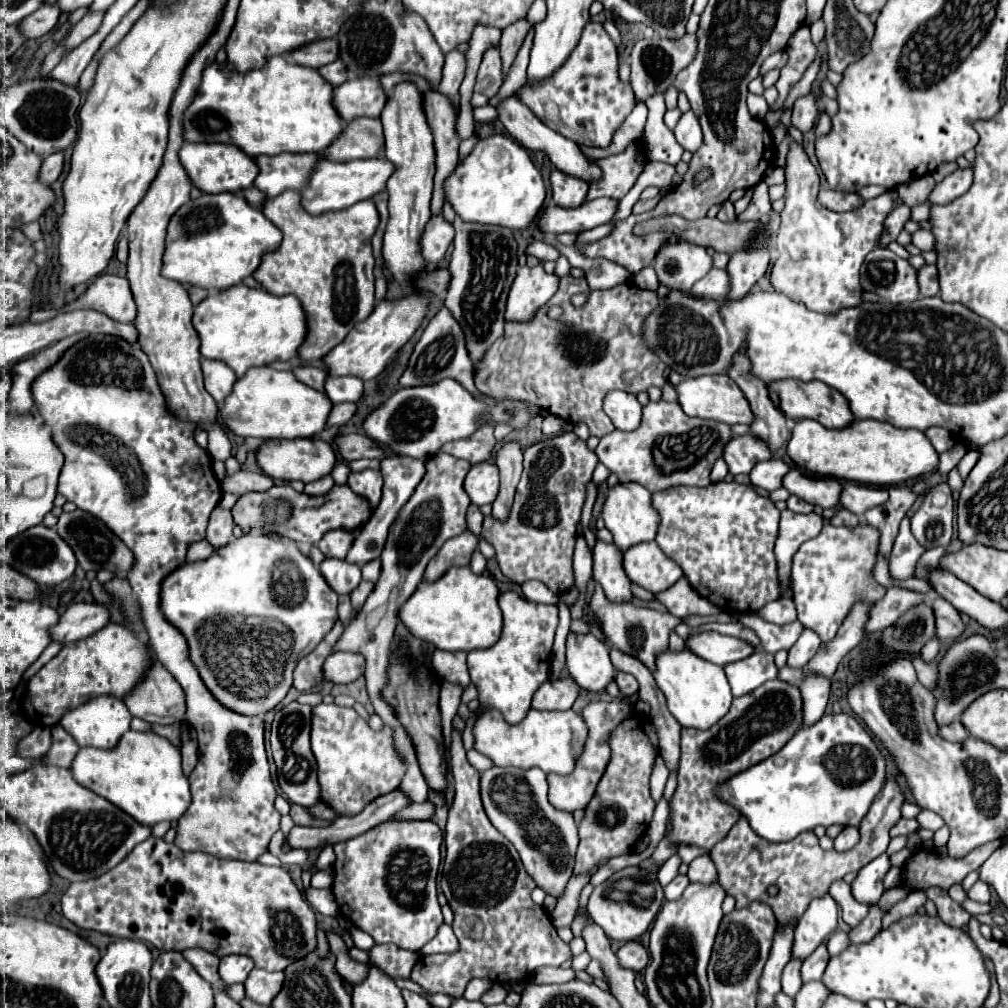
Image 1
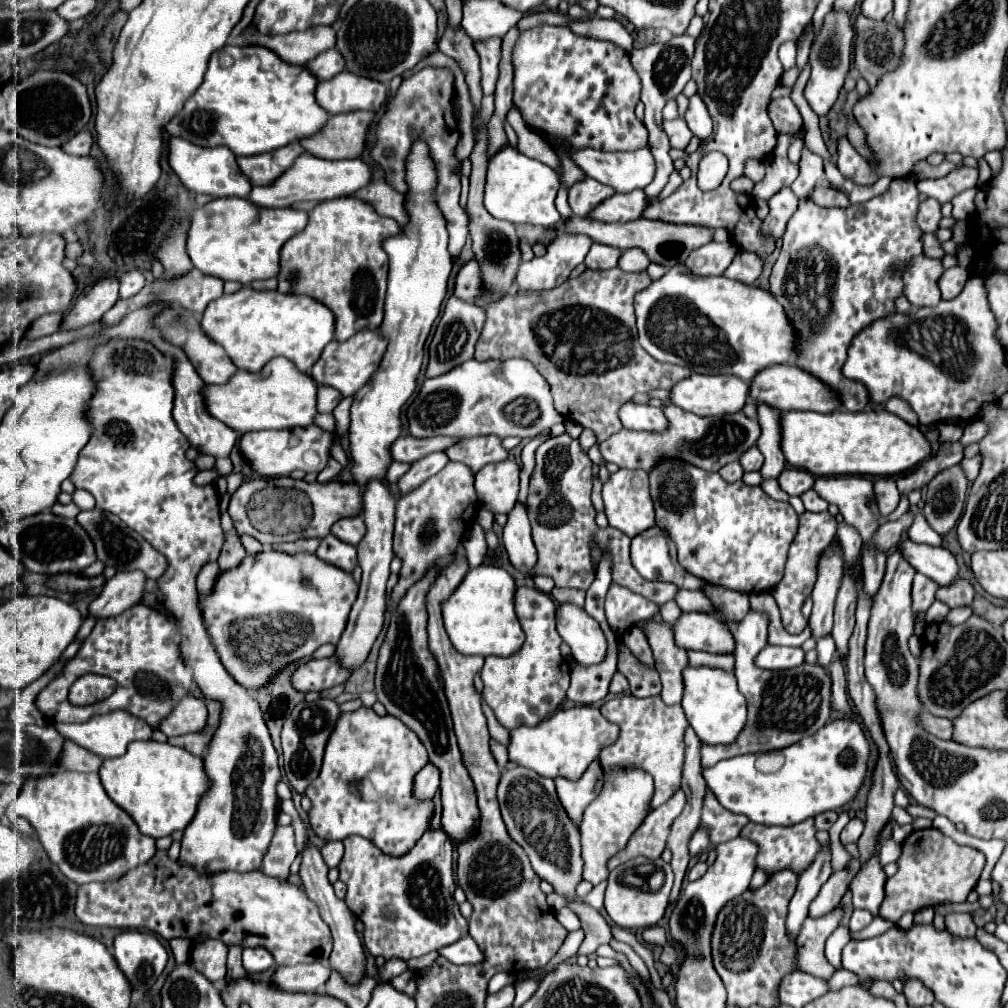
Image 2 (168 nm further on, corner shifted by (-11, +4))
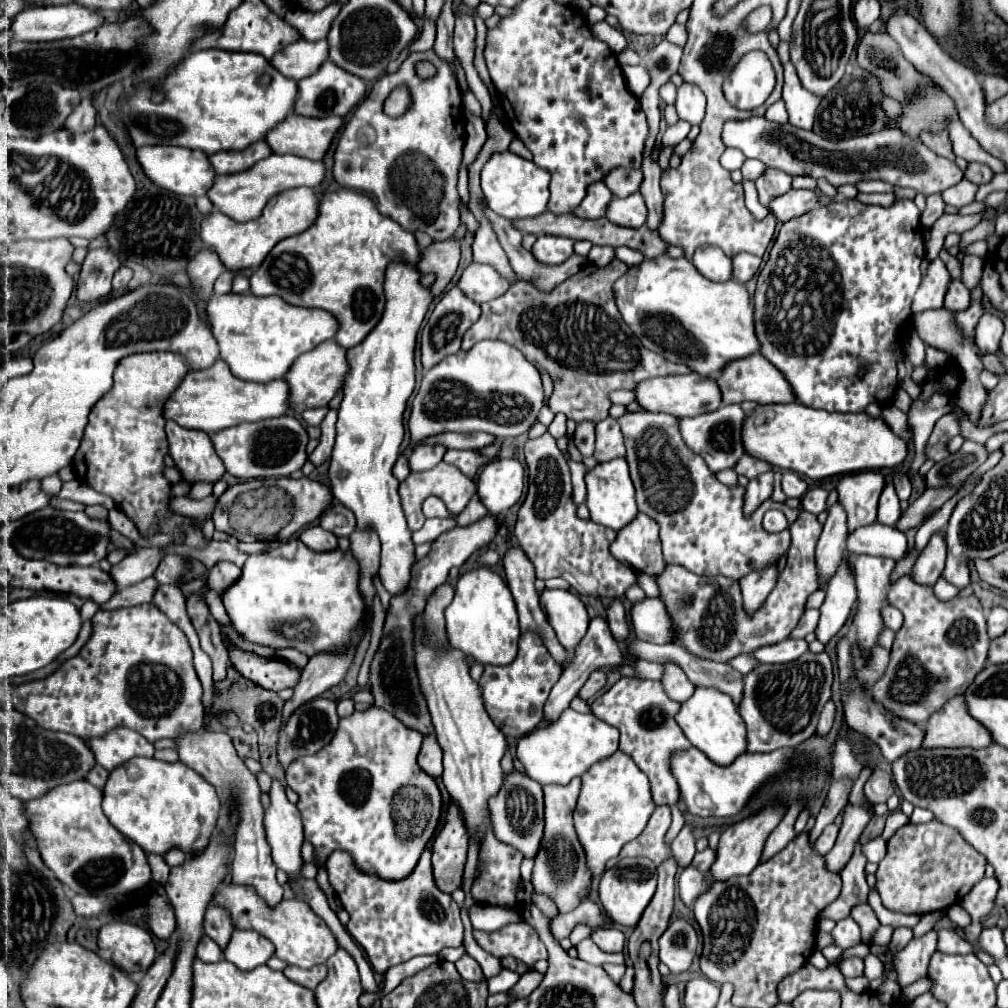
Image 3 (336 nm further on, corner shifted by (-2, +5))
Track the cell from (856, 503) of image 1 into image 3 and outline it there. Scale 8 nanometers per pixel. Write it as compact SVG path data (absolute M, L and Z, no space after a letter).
M887 482L883 492L881 492L881 498L879 498L877 520L881 524L895 526L895 522L899 520L899 514L901 514L901 506L899 506L899 498L897 498L895 486L893 486L893 482Z

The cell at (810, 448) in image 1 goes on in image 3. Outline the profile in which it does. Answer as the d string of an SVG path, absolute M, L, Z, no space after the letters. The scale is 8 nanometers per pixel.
M799 402L757 406L745 420L743 444L751 456L769 462L775 468L793 470L811 480L857 470L895 468L907 456L907 440L893 434L883 418L871 418L865 412L825 412Z

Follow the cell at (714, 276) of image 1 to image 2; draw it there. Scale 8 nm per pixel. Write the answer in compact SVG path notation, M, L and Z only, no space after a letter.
M738 251L732 265L726 269L724 277L728 279L736 279L740 283L746 283L746 285L752 285L760 273L762 273L762 265L764 261L752 253L752 251Z

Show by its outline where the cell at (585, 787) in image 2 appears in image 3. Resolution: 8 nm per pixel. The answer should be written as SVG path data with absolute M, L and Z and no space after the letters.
M573 778L567 786L547 784L543 790L545 790L545 834L539 858L535 858L531 882L537 892L549 894L555 900L559 912L567 912L579 906L579 898L587 894L587 884L591 880L591 874L587 874L585 866L585 854L573 830L573 818L571 818L581 790L581 778Z

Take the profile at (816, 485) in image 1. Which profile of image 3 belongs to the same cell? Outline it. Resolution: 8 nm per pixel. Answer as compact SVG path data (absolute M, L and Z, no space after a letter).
M875 470L847 474L837 482L839 504L847 512L849 532L869 526L877 520L877 502L883 486L885 478L881 472Z

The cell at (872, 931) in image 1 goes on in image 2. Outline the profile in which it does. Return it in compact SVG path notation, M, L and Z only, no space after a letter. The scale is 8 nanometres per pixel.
M938 829L912 831L902 843L898 871L886 881L886 899L880 907L880 917L898 923L904 913L916 913L938 903L964 903L968 893L976 887L986 865L982 851L954 843Z

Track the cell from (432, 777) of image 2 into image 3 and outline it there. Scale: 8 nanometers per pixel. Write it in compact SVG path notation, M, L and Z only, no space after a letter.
M423 738L423 746L419 752L419 766L425 774L439 780L443 774L443 750L437 744L437 738Z

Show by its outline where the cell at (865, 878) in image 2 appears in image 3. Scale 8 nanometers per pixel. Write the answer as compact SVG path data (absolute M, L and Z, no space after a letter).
M863 902L863 904L853 906L851 916L853 916L853 920L861 926L861 936L863 936L865 942L867 942L867 940L873 936L873 932L879 928L879 920L877 920L875 912L871 910L871 906L869 906L867 902Z

